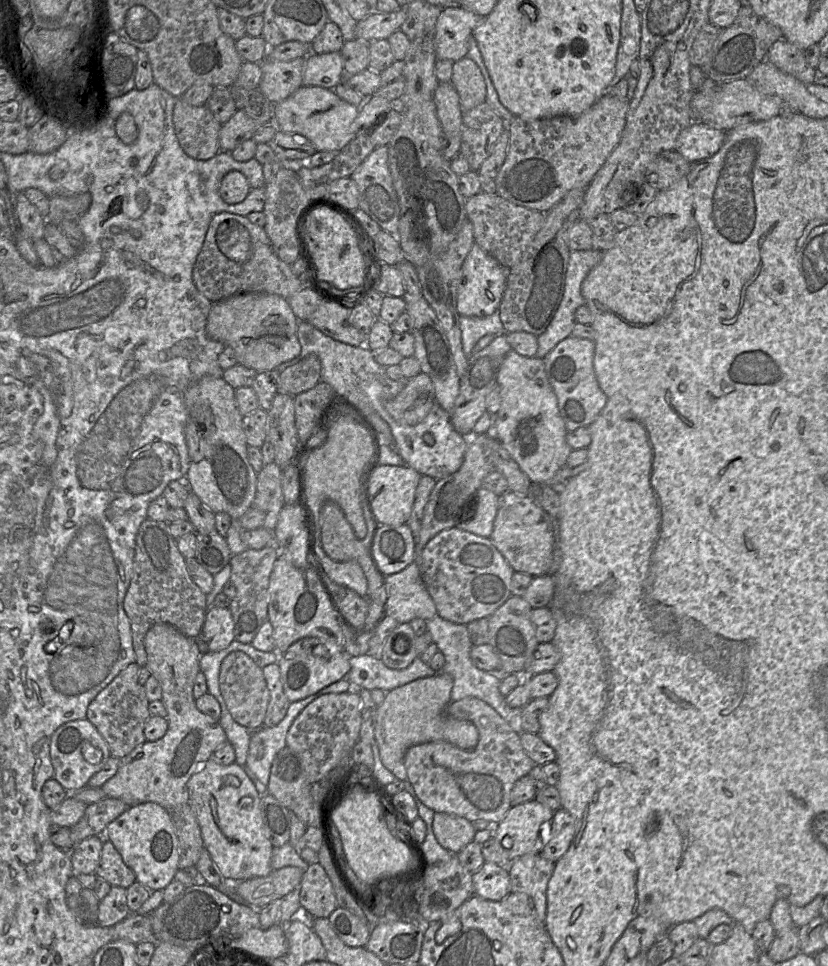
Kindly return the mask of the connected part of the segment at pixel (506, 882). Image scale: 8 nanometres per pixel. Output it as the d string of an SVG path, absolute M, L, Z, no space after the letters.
M485 861L481 868L472 873L474 894L492 901L499 901L511 892L510 875L505 865Z

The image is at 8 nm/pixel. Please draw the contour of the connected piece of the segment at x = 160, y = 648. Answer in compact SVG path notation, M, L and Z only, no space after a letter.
M168 623L155 624L144 637L147 654L145 667L159 682L161 701L167 711L168 730L156 741L145 741L120 759L116 774L102 786L106 797L116 798L128 807L154 802L167 811L189 802L186 784L214 751L227 741L219 721L199 711L193 696L193 684L200 671L196 639L189 638Z

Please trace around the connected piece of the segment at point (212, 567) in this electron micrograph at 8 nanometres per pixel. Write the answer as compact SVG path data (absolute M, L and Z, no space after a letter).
M217 530L209 534L196 533L196 559L212 575L229 564L232 554Z

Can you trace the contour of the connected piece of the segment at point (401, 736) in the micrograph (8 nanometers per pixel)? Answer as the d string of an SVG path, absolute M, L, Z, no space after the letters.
M448 673L419 678L386 692L384 701L377 707L374 735L380 759L397 779L407 779L404 756L413 745L444 741L463 750L476 747L479 736L474 724L453 718L447 713L452 687L453 678Z

